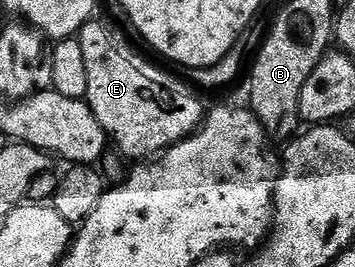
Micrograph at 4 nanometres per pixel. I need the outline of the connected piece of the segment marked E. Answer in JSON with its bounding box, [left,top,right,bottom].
[76,19,207,162]

